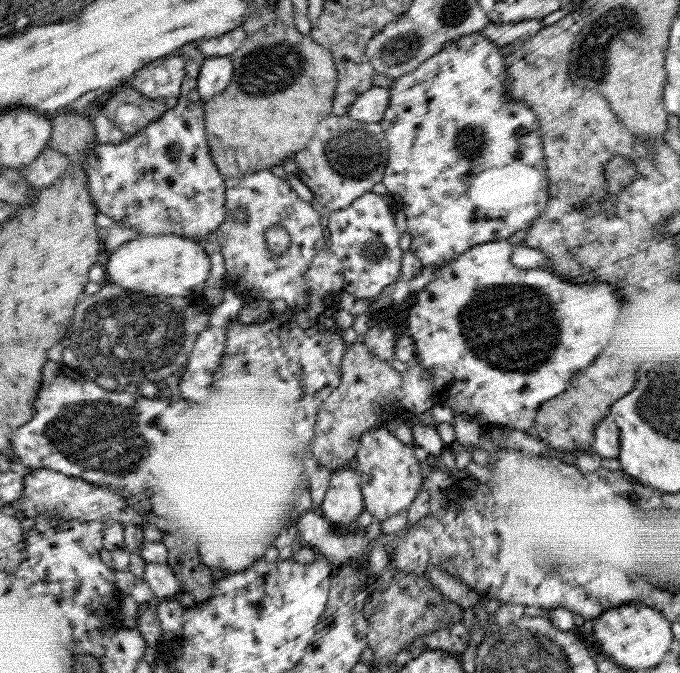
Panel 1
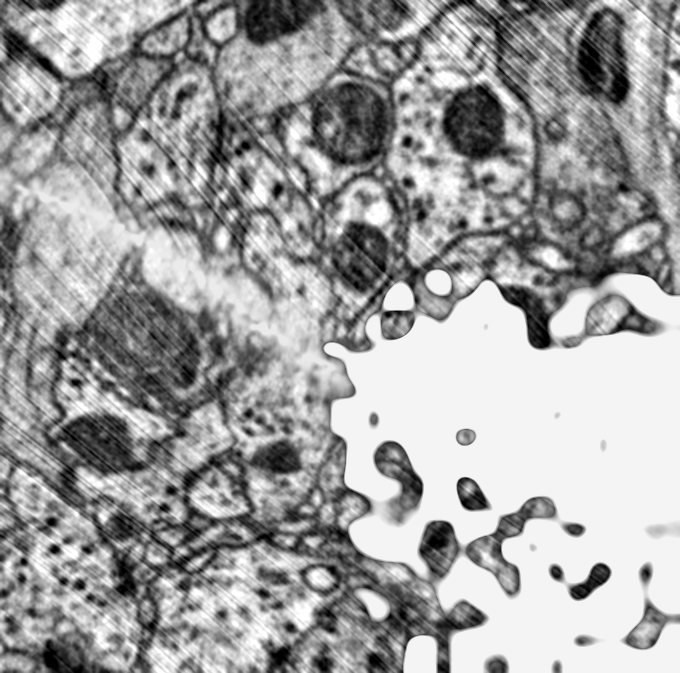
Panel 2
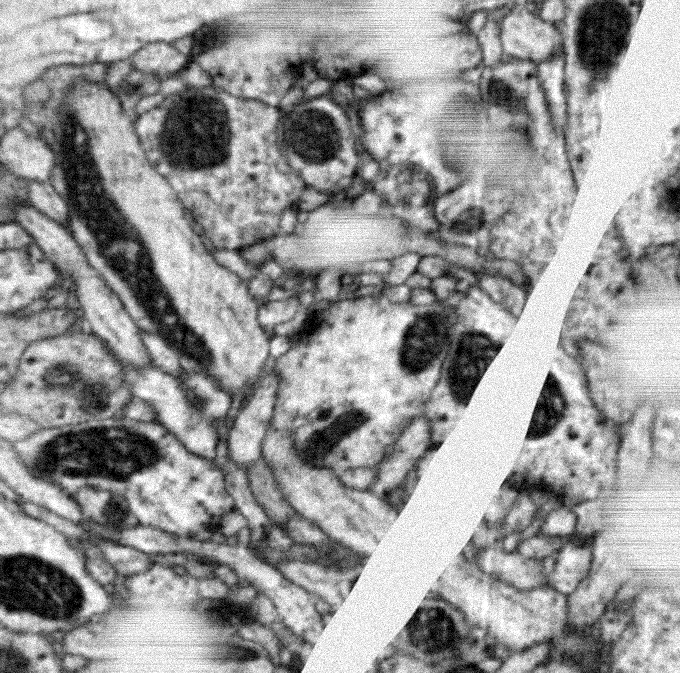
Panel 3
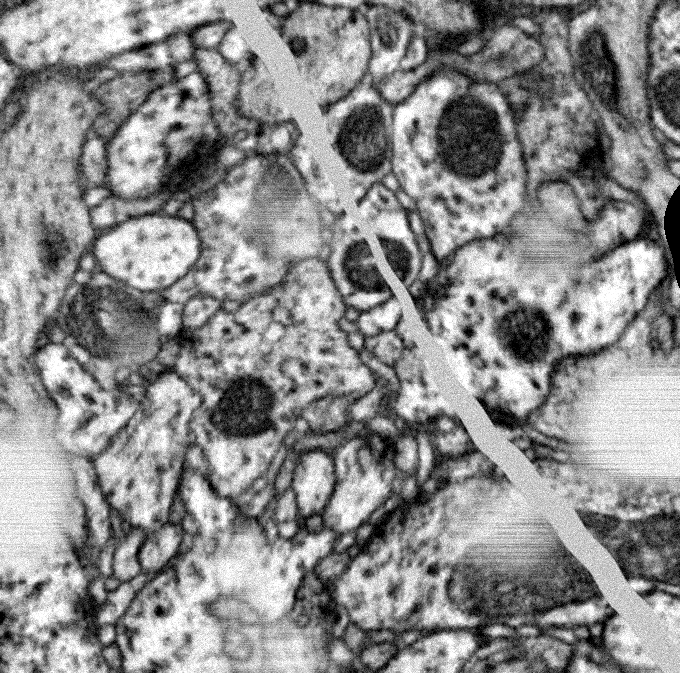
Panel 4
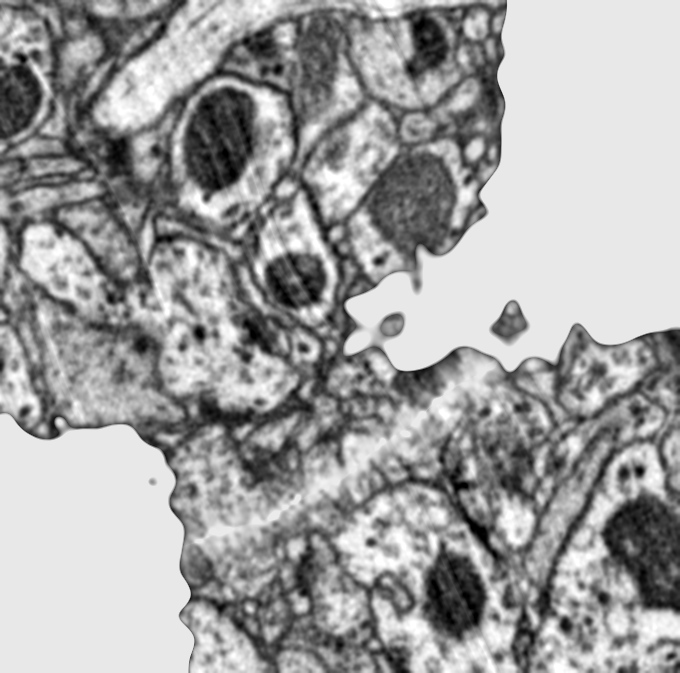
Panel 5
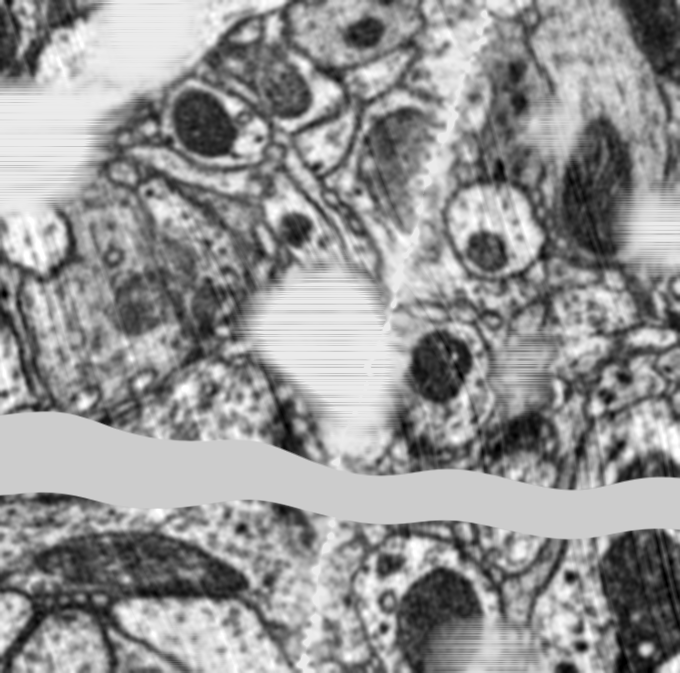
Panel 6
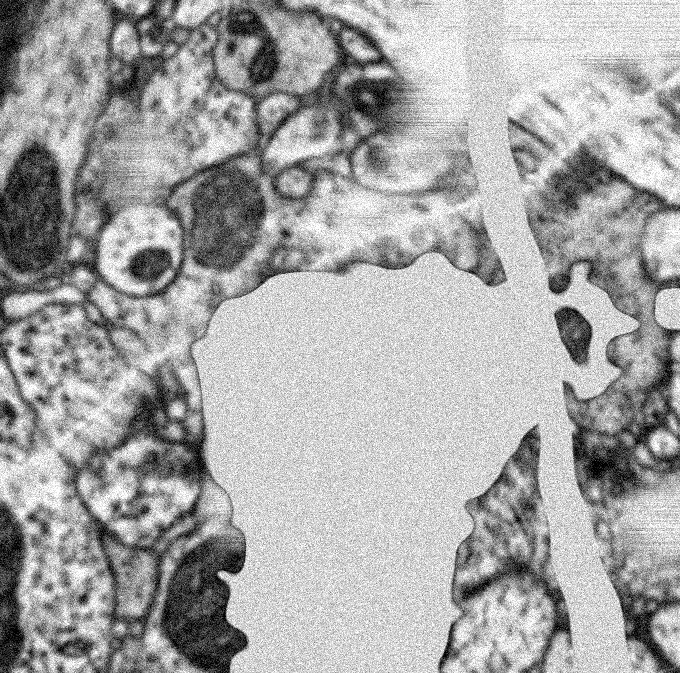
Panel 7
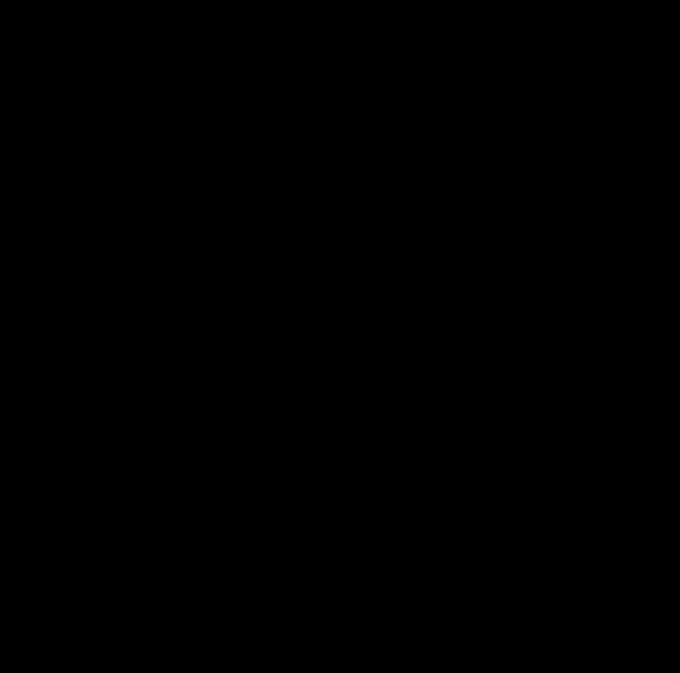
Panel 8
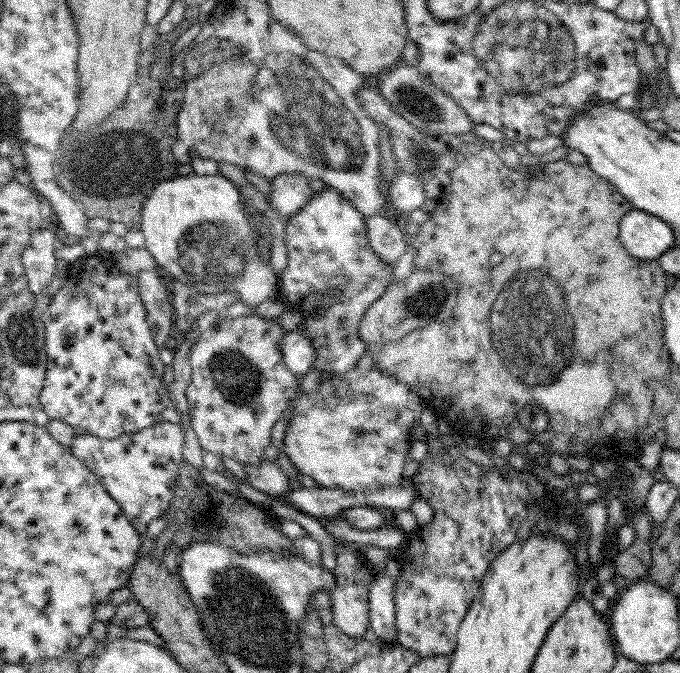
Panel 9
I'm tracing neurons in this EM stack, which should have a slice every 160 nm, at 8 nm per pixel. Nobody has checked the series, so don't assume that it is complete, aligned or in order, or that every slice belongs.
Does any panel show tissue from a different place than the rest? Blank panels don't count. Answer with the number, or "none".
3

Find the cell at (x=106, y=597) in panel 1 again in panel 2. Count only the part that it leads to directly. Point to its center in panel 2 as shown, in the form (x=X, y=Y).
(x=52, y=588)

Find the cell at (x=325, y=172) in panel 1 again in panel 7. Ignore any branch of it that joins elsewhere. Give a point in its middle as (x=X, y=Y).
(x=296, y=183)

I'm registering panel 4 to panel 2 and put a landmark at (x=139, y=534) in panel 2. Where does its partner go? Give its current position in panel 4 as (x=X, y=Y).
(x=107, y=557)

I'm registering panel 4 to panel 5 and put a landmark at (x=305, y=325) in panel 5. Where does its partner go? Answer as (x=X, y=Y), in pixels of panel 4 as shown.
(x=371, y=313)

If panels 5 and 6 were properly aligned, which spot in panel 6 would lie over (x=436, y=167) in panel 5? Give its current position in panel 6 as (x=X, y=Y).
(x=421, y=123)

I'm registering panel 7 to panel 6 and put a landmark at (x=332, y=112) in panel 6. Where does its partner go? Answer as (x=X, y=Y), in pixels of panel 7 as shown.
(x=287, y=144)

